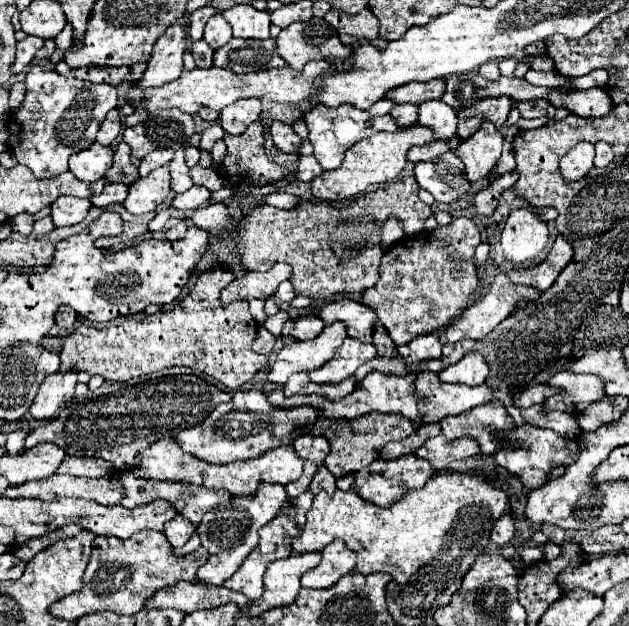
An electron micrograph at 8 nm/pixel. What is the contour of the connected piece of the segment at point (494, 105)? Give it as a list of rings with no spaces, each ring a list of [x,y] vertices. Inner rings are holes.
[[[502,95],[502,97],[496,97],[496,99],[480,99],[476,101],[472,107],[468,109],[462,109],[458,111],[458,137],[466,139],[474,133],[474,129],[470,129],[466,125],[466,121],[470,117],[484,117],[488,121],[492,121],[498,129],[506,123],[508,115],[510,115],[510,109],[512,109],[512,99]]]

